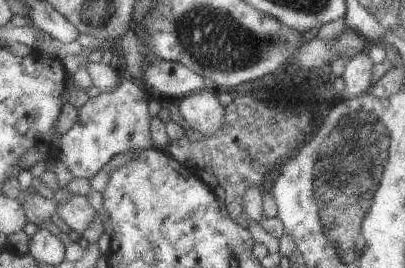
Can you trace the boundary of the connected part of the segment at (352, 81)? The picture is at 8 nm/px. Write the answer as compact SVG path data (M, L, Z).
M367 48L348 60L342 74L345 82L343 96L352 98L360 96L362 93L370 93L370 87L373 84L371 81L373 65L375 63L369 57Z

